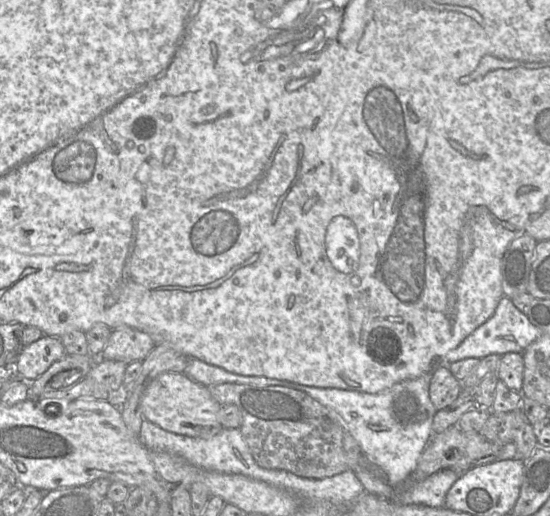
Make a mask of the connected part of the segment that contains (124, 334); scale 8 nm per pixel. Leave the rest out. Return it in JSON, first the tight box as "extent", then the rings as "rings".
{"extent":[95,326,156,364],"rings":[[[124,326],[112,331],[101,355],[95,359],[122,361],[130,364],[143,361],[156,343],[146,332]]]}

